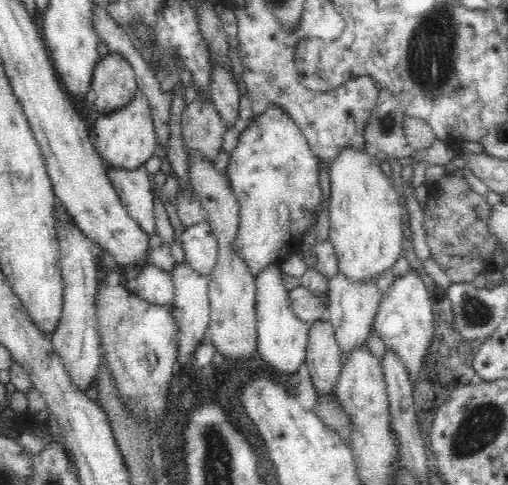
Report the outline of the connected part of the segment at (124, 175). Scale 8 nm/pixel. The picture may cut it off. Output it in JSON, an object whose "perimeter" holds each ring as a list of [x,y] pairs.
{"perimeter":[[[105,163],[105,172],[127,214],[150,235],[156,231],[149,173],[144,165],[124,170]]]}

